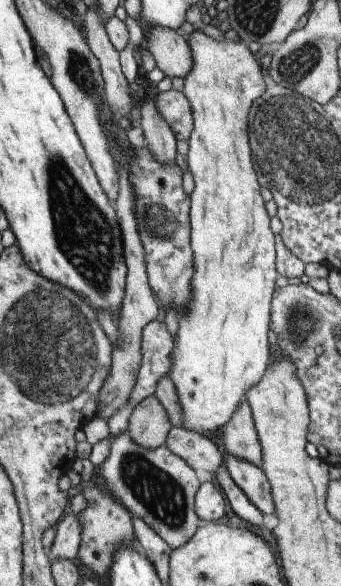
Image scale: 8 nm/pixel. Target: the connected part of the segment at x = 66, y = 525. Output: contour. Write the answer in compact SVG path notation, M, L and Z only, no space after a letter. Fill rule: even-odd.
M74 513L66 515L58 523L54 543L47 550L50 563L54 563L56 559L75 559L80 547L80 535L82 535L80 519Z

